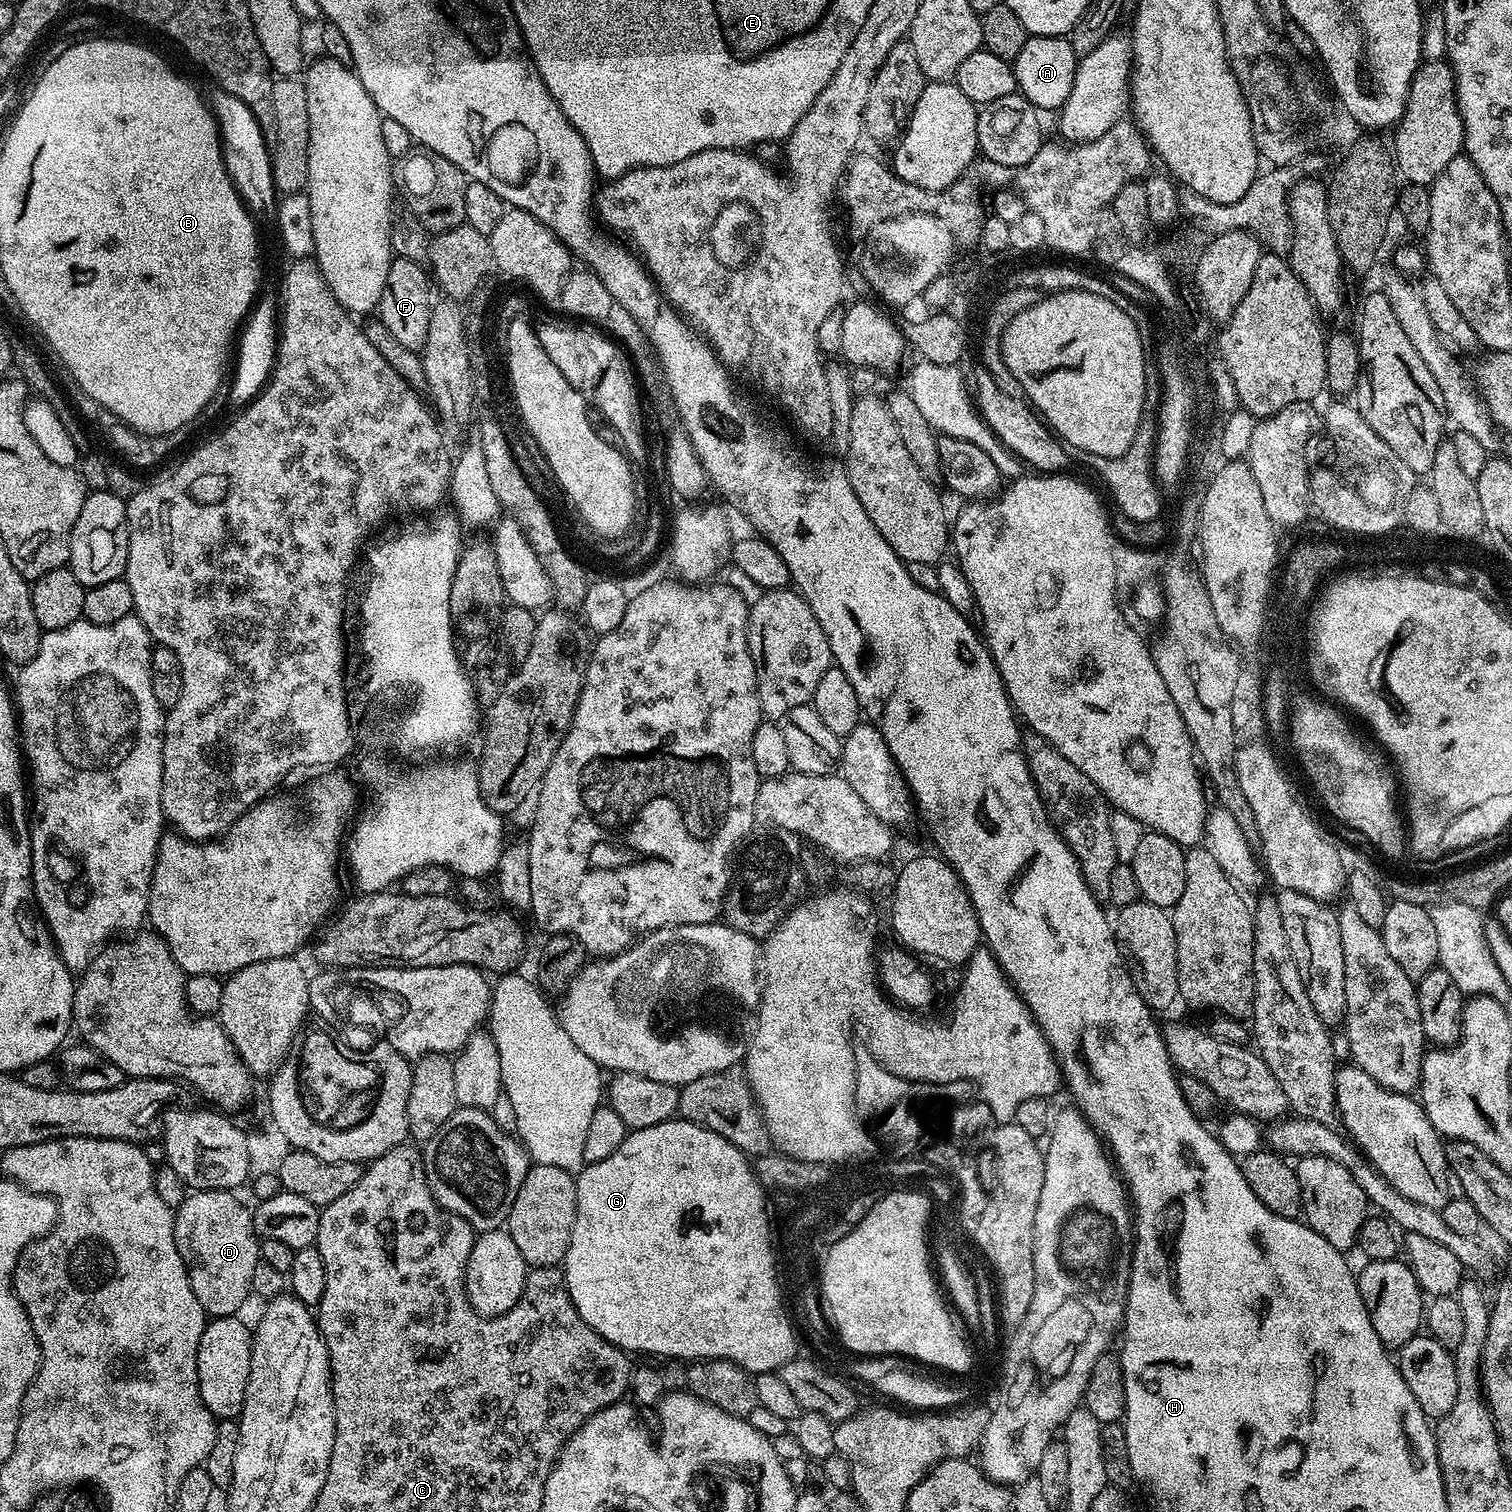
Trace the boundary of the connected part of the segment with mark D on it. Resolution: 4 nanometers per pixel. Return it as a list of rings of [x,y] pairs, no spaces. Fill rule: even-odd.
[[[205,1188],[189,1191],[179,1208],[175,1209],[174,1215],[176,1217],[174,1238],[184,1259],[184,1265],[188,1267],[188,1277],[190,1286],[194,1290],[194,1298],[202,1302],[205,1313],[209,1317],[236,1316],[239,1308],[247,1302],[248,1296],[250,1297],[254,1266],[261,1260],[260,1240],[252,1225],[252,1212],[244,1209],[240,1205],[239,1198],[231,1191]]]

